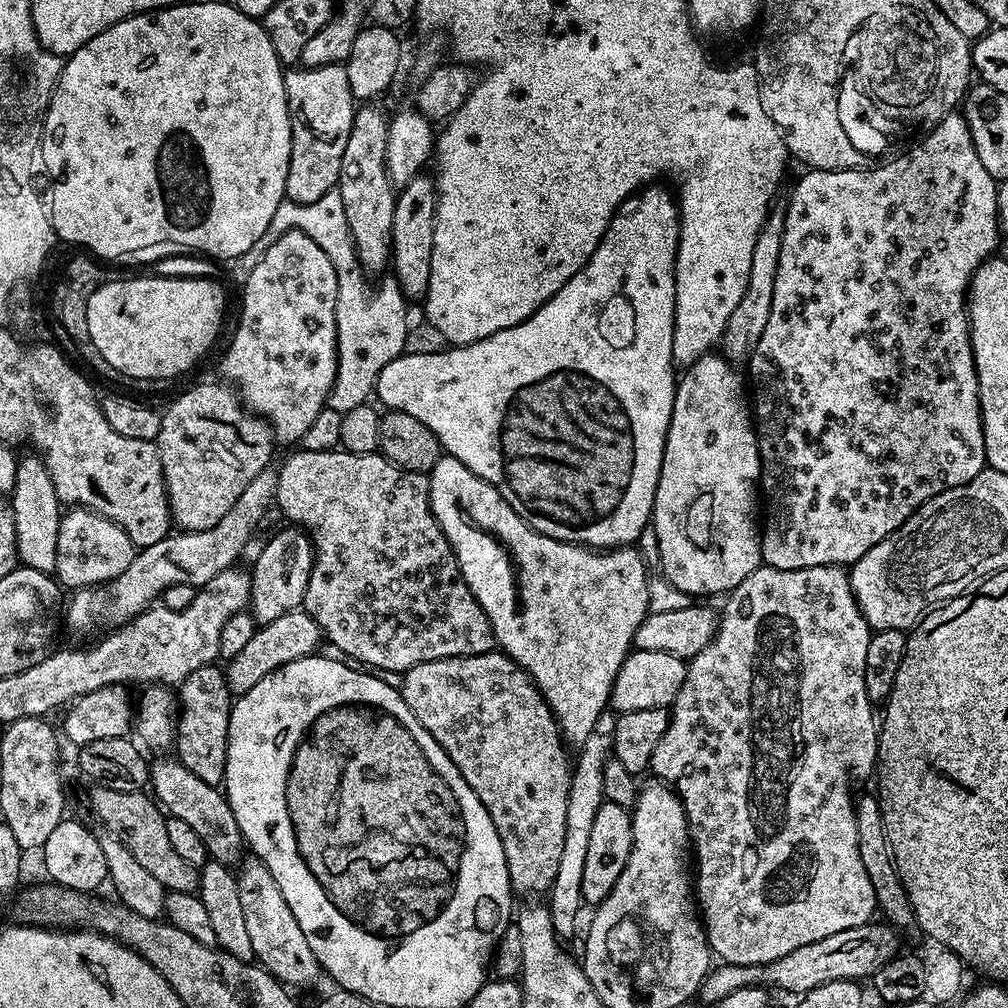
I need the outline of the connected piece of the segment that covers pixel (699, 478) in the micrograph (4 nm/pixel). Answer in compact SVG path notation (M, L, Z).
M709 354L696 360L684 376L679 377L652 507L650 525L658 536L659 571L676 590L684 591L691 598L723 597L733 592L742 578L750 578L762 564L762 524L758 519L760 447L756 441L750 400L744 397L744 384L735 371L739 372L723 355Z

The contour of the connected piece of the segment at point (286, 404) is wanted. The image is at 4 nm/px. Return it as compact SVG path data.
M293 230L293 232L278 237L265 250L264 257L253 266L252 273L248 276L248 283L244 286L244 305L240 308L240 325L237 326L236 333L232 336L232 345L229 346L228 353L224 356L224 372L229 376L227 379L238 389L238 395L244 407L249 412L254 412L257 416L262 416L268 421L268 427L271 428L273 437L279 443L280 440L284 444L298 443L315 426L320 411L325 411L328 397L331 396L332 390L336 386L336 375L338 375L340 366L340 351L337 348L336 334L336 307L338 302L338 274L334 270L334 262L330 262L326 250L322 250L322 246L315 244L305 232L299 230Z

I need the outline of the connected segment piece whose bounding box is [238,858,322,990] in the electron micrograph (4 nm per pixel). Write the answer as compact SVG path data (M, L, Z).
M255 858L245 859L240 870L238 898L242 898L242 914L246 917L246 930L250 933L250 942L254 945L259 967L265 968L272 977L289 989L310 987L319 976L322 976L322 969L318 958L314 958L314 950L310 950L310 942L306 942L306 934L302 934L302 926L298 926L298 918L294 918L294 910L290 910L286 898L282 898L282 890L278 890L274 874L270 874L265 864Z

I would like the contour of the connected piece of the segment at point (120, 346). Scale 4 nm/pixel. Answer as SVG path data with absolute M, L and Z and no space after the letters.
M156 276L116 280L93 291L83 309L82 320L88 323L87 339L113 373L121 372L132 380L172 380L190 371L219 338L224 324L224 288L208 280L159 280Z

